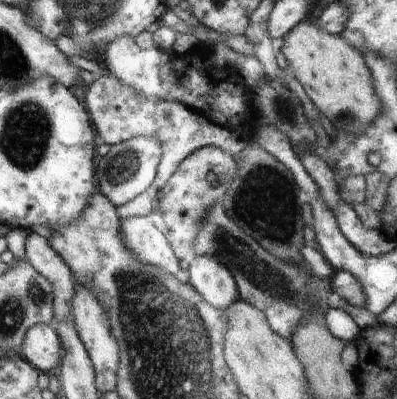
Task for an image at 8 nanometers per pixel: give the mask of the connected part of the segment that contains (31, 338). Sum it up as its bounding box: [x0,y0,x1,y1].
[20,324,60,373]

